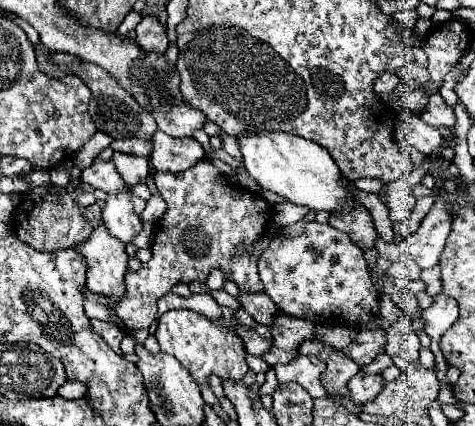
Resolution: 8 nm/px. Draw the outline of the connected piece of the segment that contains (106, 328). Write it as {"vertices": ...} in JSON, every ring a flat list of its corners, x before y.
{"vertices":[[91,319,91,327,93,327,93,333,97,333,101,339,107,341,107,345,115,351,115,353,121,353,119,349,119,343,123,339,123,333,117,325,109,323,109,321,99,321,99,319]]}

